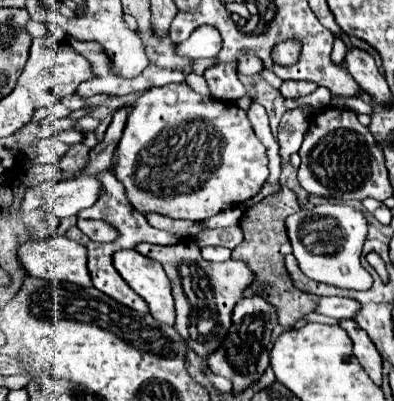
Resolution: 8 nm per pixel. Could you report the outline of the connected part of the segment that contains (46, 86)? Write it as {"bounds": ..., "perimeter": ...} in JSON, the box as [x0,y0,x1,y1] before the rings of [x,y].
{"bounds":[19,34,93,108],"perimeter":[[[47,34],[43,38],[33,40],[27,66],[25,66],[23,74],[19,76],[19,86],[29,90],[35,108],[49,108],[63,96],[73,94],[81,82],[87,82],[91,78],[93,78],[93,68],[87,62],[87,58],[83,58],[79,52],[71,50],[71,46],[67,42],[59,42],[51,34]]]}

